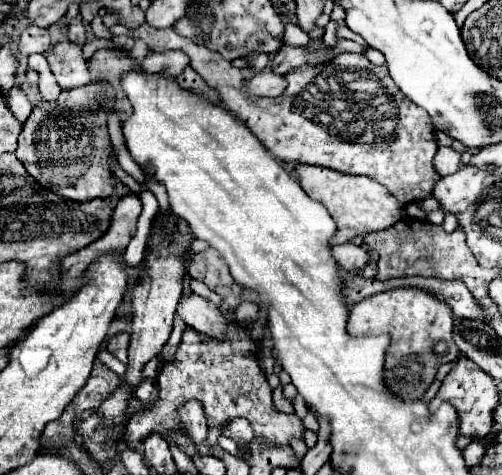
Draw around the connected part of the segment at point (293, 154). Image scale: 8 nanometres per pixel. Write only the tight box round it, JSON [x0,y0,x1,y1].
[111,22,439,204]

